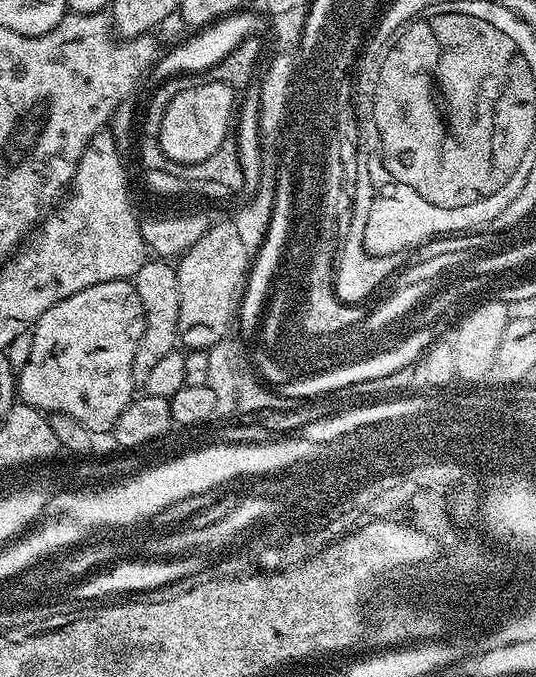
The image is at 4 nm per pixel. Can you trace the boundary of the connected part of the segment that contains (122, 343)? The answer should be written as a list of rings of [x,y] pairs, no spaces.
[[[111,280],[86,286],[78,294],[59,300],[46,314],[42,314],[31,329],[34,350],[30,350],[30,362],[18,369],[18,396],[31,408],[38,408],[45,414],[61,412],[86,426],[89,433],[107,433],[116,425],[116,419],[134,399],[132,371],[134,350],[144,329],[144,307],[132,280]]]

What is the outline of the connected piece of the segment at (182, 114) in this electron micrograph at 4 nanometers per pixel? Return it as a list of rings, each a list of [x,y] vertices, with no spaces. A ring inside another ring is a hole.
[[[220,80],[203,83],[196,84],[193,88],[181,87],[179,94],[170,101],[164,111],[160,123],[160,146],[164,156],[173,165],[197,164],[210,158],[210,154],[214,154],[214,150],[222,146],[233,127],[237,93]]]

